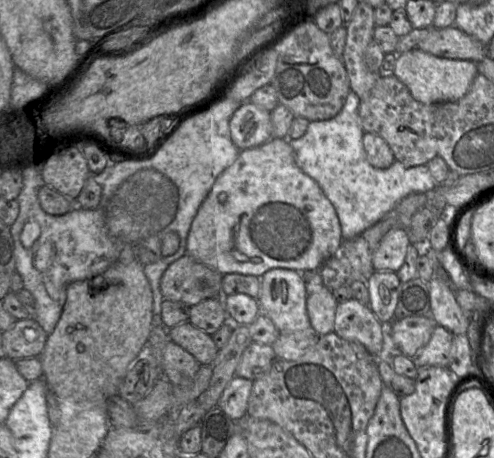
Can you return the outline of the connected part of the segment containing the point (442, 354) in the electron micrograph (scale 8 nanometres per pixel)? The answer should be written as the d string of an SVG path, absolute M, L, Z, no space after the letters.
M436 325L429 342L417 351L412 358L417 367L448 367L450 364L452 339L453 334L450 331Z

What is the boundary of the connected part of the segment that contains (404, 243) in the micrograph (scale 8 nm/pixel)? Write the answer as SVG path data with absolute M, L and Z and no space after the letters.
M405 229L389 231L374 252L372 258L374 270L397 272L404 263L410 245Z

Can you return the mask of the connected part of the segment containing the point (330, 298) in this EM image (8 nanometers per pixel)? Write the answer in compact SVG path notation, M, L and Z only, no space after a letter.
M325 285L307 295L306 308L311 327L318 335L333 332L338 302Z

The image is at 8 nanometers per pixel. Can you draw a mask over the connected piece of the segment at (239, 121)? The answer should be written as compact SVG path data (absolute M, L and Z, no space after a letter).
M249 100L235 111L229 126L231 140L240 151L260 146L273 137L271 112Z

